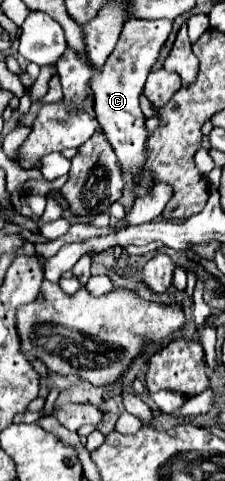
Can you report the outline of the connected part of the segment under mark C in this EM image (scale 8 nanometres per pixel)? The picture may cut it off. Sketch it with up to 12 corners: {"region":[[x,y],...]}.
{"region":[[131,18],[103,72],[95,112],[121,168],[149,194],[139,94],[173,20]]}

